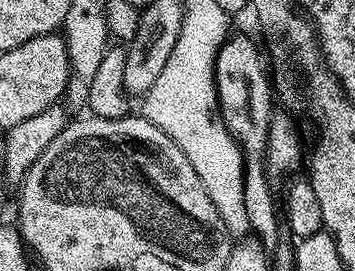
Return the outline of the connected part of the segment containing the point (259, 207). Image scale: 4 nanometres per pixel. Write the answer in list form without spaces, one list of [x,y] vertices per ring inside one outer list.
[[[237,34],[227,38],[218,51],[214,81],[222,117],[232,138],[238,143],[238,149],[242,151],[244,207],[248,213],[250,232],[253,239],[261,242],[262,249],[267,254],[272,254],[280,247],[280,210],[274,206],[274,192],[270,189],[272,180],[266,171],[266,147],[270,122],[276,115],[276,96],[272,91],[272,80],[259,45],[257,48],[248,37]]]

